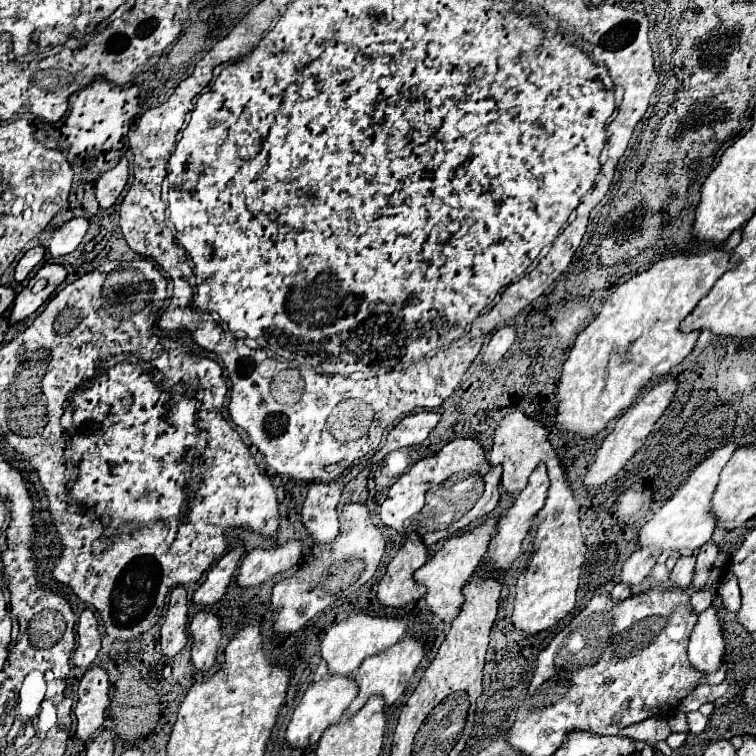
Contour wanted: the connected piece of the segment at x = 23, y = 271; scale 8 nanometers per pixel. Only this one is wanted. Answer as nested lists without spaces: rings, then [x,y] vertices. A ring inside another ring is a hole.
[[[42,246],[30,248],[30,250],[20,258],[20,262],[18,262],[18,266],[16,266],[16,272],[14,272],[16,282],[22,282],[22,280],[30,274],[30,270],[32,270],[36,264],[42,262],[42,258],[44,258],[44,248],[42,248]]]

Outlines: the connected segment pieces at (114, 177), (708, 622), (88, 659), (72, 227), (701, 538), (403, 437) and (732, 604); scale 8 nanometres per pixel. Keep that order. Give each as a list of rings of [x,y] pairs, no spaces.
[[[122,157],[120,164],[108,172],[104,172],[96,184],[96,200],[100,208],[110,208],[120,192],[124,190],[129,178],[129,163],[126,157]]]
[[[710,606],[698,616],[698,622],[690,636],[688,658],[692,668],[696,668],[698,672],[712,674],[722,666],[722,654],[724,654],[724,640],[716,618],[716,610]]]
[[[84,610],[78,620],[78,646],[74,650],[74,664],[80,668],[90,668],[100,650],[98,620],[92,610]]]
[[[72,218],[64,222],[50,238],[48,242],[48,252],[52,258],[66,256],[76,250],[76,246],[82,242],[84,234],[88,230],[88,220],[86,218]]]
[[[736,444],[722,446],[712,456],[704,458],[686,478],[686,482],[680,486],[680,490],[638,530],[636,546],[656,546],[658,550],[682,550],[690,548],[696,550],[702,544],[706,544],[714,532],[714,516],[710,514],[710,498],[718,484],[718,474],[724,468],[724,464],[730,460],[732,452],[736,450]]]
[[[416,412],[416,414],[404,416],[388,432],[386,444],[382,448],[386,448],[386,454],[390,454],[392,450],[398,450],[404,446],[422,444],[426,440],[426,436],[430,434],[430,430],[438,424],[438,420],[440,420],[438,412]]]
[[[726,576],[720,584],[718,594],[722,596],[722,602],[728,610],[732,610],[732,612],[740,610],[740,588],[738,588],[736,576]]]

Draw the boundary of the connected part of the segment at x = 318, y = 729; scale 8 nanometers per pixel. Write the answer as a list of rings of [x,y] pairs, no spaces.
[[[326,674],[320,682],[314,682],[304,692],[304,698],[300,700],[300,704],[296,706],[296,710],[290,718],[290,724],[286,728],[286,742],[292,748],[314,746],[320,740],[322,732],[342,718],[342,714],[346,712],[350,702],[356,698],[356,690],[358,688],[356,688],[354,680],[348,678],[348,676],[330,676],[330,674]]]

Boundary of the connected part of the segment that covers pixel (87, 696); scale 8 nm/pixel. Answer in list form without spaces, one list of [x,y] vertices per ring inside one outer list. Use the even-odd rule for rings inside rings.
[[[90,668],[78,684],[76,704],[76,738],[88,740],[104,722],[104,710],[108,708],[108,674],[102,668]]]

